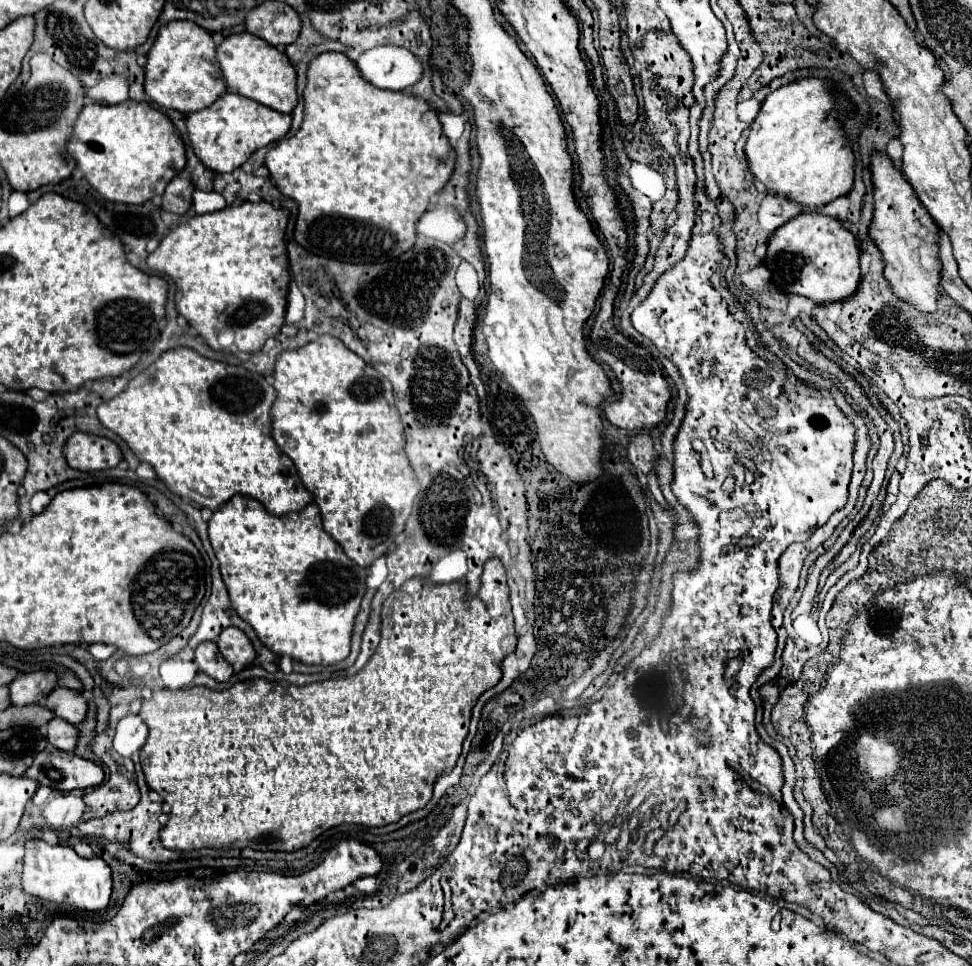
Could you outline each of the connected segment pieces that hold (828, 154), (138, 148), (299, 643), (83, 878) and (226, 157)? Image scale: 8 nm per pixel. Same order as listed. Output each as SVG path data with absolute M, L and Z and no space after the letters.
M800 79L772 91L756 119L750 125L750 133L744 143L744 155L748 171L760 183L764 183L768 193L788 197L804 207L804 211L820 211L830 201L848 195L854 183L854 155L846 143L846 137L838 123L834 97L830 95L830 85L822 79Z
M136 101L86 105L74 123L72 137L66 141L66 155L74 159L88 185L112 203L144 203L162 195L168 181L186 165L184 143L174 135L170 119L148 103Z
M236 495L220 505L208 521L212 549L220 561L222 581L228 589L234 611L256 631L262 645L276 655L288 655L292 661L306 665L336 665L350 653L350 635L354 617L364 595L366 569L348 561L340 545L324 533L316 503L308 503L302 511L286 515L270 515L256 499Z
M28 839L24 855L22 887L26 893L44 901L64 903L82 911L98 911L108 907L112 891L112 875L106 861L98 857L82 859L72 847L48 845L42 839Z
M224 93L210 107L186 115L186 129L196 157L214 173L230 173L242 165L256 149L284 137L290 129L290 115L276 113L252 99Z

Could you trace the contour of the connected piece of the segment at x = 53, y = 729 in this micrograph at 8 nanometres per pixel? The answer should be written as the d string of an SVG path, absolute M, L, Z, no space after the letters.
M54 717L48 725L48 745L60 751L74 751L76 741L78 741L78 729L74 725L68 725L66 721L60 721Z

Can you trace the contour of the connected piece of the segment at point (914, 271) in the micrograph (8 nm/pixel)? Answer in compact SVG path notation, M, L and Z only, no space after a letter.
M874 151L870 155L870 165L874 185L874 217L870 223L870 239L882 253L884 277L898 299L906 301L920 313L936 313L942 279L942 263L938 259L940 229L920 203L912 185L892 165L886 153Z

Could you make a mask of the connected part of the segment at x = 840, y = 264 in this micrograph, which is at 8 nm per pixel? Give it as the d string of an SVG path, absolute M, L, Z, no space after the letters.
M800 213L780 229L772 233L772 239L768 241L768 255L764 265L772 273L772 283L784 291L786 295L802 295L816 305L828 305L836 301L846 301L860 281L860 249L856 243L856 237L842 227L838 219L820 215L820 213Z

